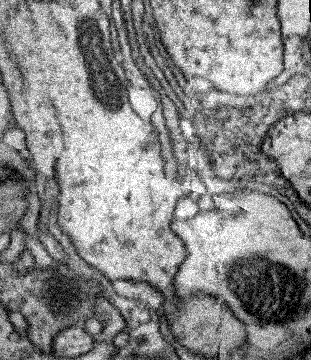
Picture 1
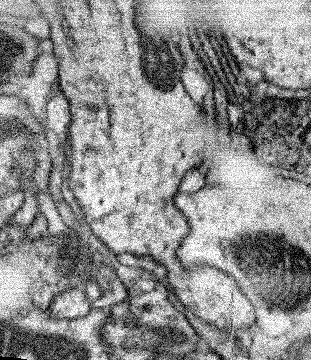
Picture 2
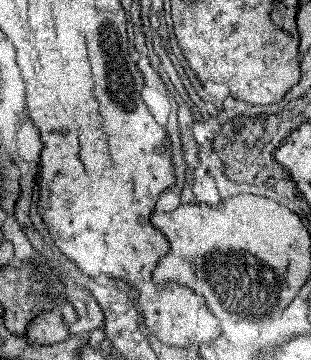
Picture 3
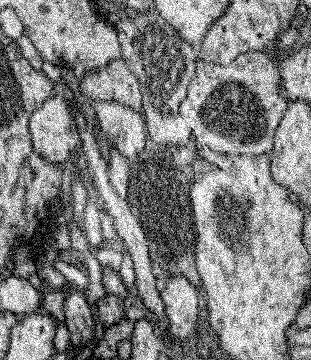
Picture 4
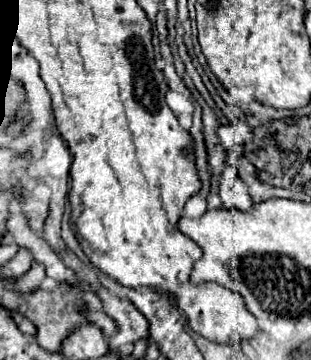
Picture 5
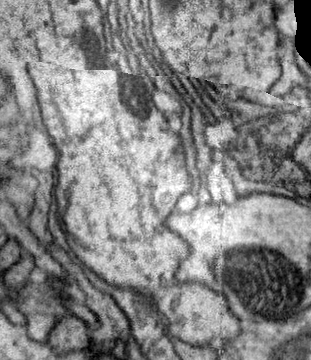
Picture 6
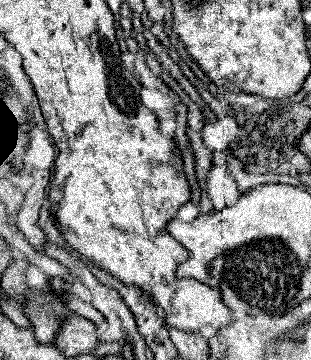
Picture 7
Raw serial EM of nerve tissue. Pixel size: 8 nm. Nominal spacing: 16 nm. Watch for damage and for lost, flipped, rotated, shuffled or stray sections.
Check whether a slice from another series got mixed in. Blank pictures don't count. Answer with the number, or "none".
4

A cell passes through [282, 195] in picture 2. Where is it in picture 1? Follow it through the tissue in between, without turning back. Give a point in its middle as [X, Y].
[267, 265]

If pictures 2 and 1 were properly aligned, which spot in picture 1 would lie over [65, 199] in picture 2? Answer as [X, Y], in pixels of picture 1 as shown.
[52, 234]

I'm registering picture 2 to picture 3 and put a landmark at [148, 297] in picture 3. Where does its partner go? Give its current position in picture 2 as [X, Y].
[176, 274]

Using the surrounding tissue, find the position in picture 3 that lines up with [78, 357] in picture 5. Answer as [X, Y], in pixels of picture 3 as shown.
[40, 341]

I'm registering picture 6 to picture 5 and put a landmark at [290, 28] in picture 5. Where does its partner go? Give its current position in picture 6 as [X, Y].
[260, 21]

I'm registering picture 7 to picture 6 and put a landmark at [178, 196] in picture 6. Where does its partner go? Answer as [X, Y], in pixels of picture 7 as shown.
[179, 204]

